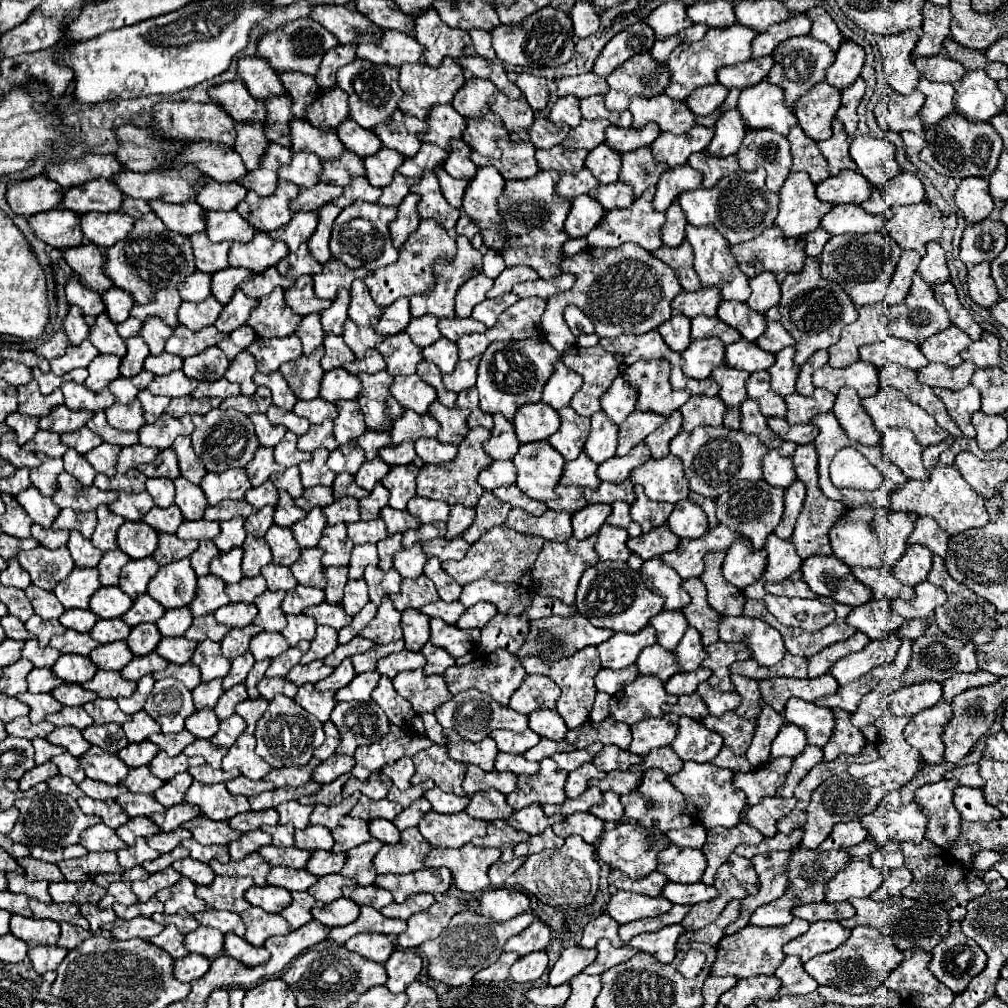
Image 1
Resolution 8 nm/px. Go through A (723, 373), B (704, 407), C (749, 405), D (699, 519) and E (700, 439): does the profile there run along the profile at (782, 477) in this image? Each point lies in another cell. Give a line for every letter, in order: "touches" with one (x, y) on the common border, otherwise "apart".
A: apart
B: apart
C: touches (777, 447)
D: apart
E: touches (761, 464)

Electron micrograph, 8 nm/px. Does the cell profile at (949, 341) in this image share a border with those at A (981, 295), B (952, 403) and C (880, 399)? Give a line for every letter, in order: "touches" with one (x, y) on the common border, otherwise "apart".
A: apart
B: apart
C: apart

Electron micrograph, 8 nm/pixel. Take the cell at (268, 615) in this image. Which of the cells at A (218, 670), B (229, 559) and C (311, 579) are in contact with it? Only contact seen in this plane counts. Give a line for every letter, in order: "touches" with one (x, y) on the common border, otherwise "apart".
A: apart
B: apart
C: apart

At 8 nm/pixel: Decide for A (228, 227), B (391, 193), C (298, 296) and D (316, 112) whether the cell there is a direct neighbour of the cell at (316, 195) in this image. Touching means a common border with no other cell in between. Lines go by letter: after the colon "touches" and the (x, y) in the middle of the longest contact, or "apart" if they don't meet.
A: apart
B: apart
C: apart
D: apart

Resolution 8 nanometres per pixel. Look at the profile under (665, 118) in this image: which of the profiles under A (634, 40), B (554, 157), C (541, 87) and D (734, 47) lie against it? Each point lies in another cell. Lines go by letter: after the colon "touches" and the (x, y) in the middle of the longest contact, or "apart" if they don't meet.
A: apart
B: apart
C: apart
D: touches (672, 98)

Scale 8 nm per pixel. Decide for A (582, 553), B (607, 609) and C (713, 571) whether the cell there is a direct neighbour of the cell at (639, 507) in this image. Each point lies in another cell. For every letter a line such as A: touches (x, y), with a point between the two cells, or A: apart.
A: apart
B: apart
C: apart

